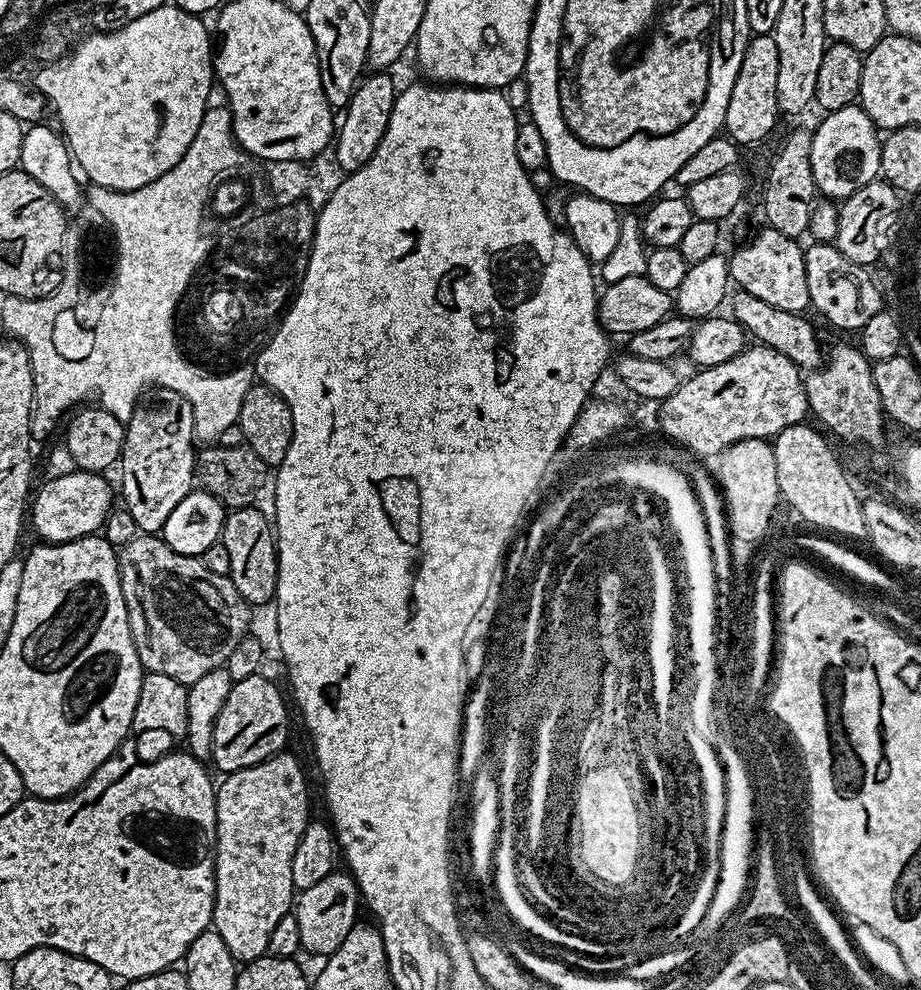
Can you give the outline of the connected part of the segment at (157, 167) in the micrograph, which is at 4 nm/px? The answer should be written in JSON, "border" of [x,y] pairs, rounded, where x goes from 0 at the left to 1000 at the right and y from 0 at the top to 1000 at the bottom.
{"border":[[[180,2],[172,10],[163,10],[163,14],[154,14],[154,18],[145,18],[137,26],[132,26],[123,32],[101,31],[101,36],[92,35],[79,47],[73,59],[66,59],[60,64],[53,64],[50,69],[39,76],[36,76],[35,85],[45,95],[59,106],[59,113],[65,116],[64,128],[67,136],[85,167],[86,173],[91,174],[100,181],[99,185],[106,190],[123,190],[125,194],[140,194],[150,192],[167,180],[180,176],[185,168],[191,166],[198,156],[211,143],[211,135],[215,135],[215,123],[219,123],[219,115],[228,108],[226,96],[232,89],[232,44],[228,39],[228,28],[220,24],[216,15],[203,12],[191,7],[190,3]]]}

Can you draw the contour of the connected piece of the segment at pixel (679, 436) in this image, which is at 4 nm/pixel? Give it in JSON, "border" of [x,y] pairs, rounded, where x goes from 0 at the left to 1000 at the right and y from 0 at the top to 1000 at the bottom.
{"border":[[[809,351],[807,356],[793,362],[793,366],[784,366],[784,370],[752,375],[752,380],[744,388],[742,385],[723,401],[717,412],[717,432],[726,445],[743,449],[760,463],[781,462],[802,444],[834,444],[858,430],[874,427],[878,415],[870,373],[840,352],[819,351]]]}

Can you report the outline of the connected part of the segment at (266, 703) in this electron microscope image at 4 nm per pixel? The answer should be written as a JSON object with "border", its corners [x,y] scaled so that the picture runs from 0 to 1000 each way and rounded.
{"border":[[[279,681],[253,690],[250,705],[245,705],[245,710],[241,713],[241,721],[237,721],[237,729],[232,729],[232,749],[228,768],[240,776],[240,781],[246,782],[270,776],[295,764],[301,764],[303,760],[307,760],[314,755],[313,715],[308,712],[308,703],[302,696],[304,695],[299,690],[290,688],[289,685]]]}

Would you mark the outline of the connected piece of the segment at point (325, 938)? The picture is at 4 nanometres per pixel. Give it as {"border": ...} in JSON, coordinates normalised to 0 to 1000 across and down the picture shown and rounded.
{"border":[[[374,879],[360,880],[356,886],[350,887],[344,894],[327,900],[319,909],[319,924],[322,929],[322,943],[326,945],[325,957],[331,962],[357,967],[371,956],[376,943],[380,943],[383,933],[388,932],[387,909],[389,913],[389,898],[385,889]]]}

